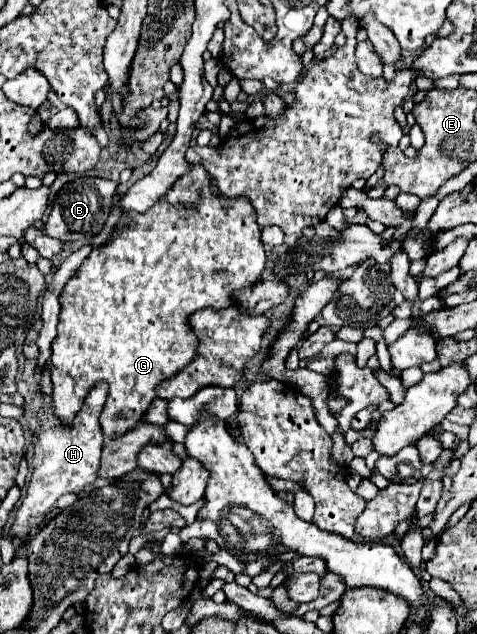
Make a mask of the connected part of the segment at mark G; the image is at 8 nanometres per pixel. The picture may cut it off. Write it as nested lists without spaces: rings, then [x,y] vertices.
[[[200,164],[192,166],[192,170],[188,174],[184,174],[184,178],[180,178],[176,182],[176,186],[172,186],[172,190],[164,198],[160,198],[160,202],[156,206],[152,206],[144,214],[130,212],[128,216],[130,216],[130,224],[126,226],[126,230],[112,234],[112,238],[104,246],[94,248],[92,254],[84,260],[84,266],[80,266],[80,270],[76,272],[76,278],[72,278],[68,282],[68,286],[64,288],[64,294],[60,296],[62,310],[60,310],[58,334],[52,340],[52,358],[50,358],[50,374],[52,374],[52,386],[54,386],[52,408],[54,408],[54,416],[60,420],[60,424],[68,422],[68,426],[70,426],[72,420],[76,418],[84,398],[92,390],[92,386],[98,384],[98,382],[104,382],[104,384],[110,386],[110,392],[108,392],[108,400],[106,400],[102,416],[100,416],[100,424],[102,424],[104,436],[112,438],[112,440],[124,436],[138,422],[142,422],[144,414],[148,412],[148,408],[152,404],[152,400],[156,398],[156,386],[160,382],[176,376],[182,368],[186,368],[198,356],[200,342],[198,342],[198,336],[194,334],[194,330],[192,330],[192,326],[188,322],[190,316],[196,310],[202,310],[202,308],[208,308],[208,306],[210,308],[236,306],[234,292],[242,290],[242,288],[252,288],[260,280],[260,276],[264,272],[264,266],[266,266],[266,254],[264,254],[264,246],[262,246],[262,240],[260,240],[260,226],[256,224],[256,210],[252,210],[252,204],[248,202],[248,198],[234,198],[232,200],[232,198],[218,198],[216,194],[212,194],[210,176]]]

